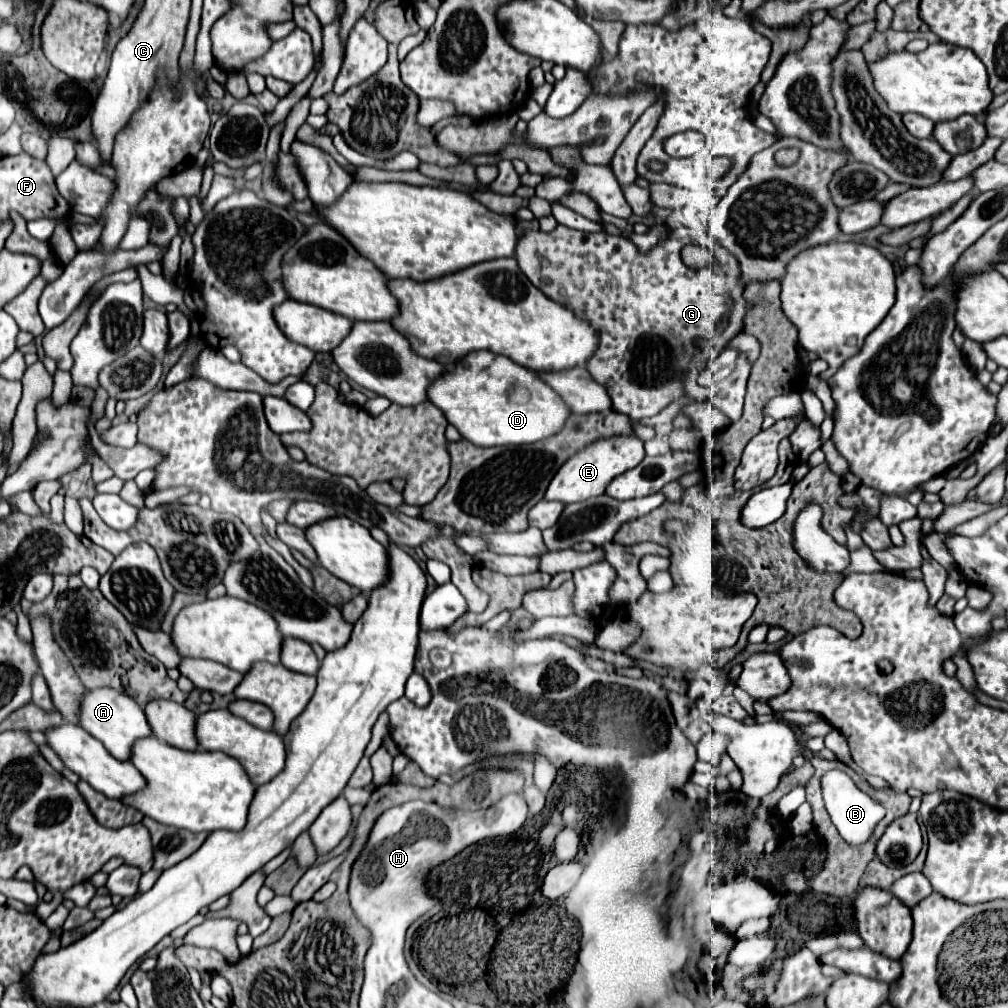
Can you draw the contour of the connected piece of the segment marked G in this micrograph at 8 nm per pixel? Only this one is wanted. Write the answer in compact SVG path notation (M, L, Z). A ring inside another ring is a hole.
M559 224L553 232L525 230L517 246L515 256L519 268L531 280L531 284L537 286L551 300L573 310L577 318L591 320L591 326L599 336L599 346L595 350L595 356L591 356L585 362L587 372L607 390L611 398L611 408L621 414L627 414L631 420L651 418L659 414L665 406L669 406L673 400L685 394L681 380L687 376L687 370L695 366L695 358L699 350L695 348L693 352L693 348L689 348L689 344L685 346L685 342L691 342L691 346L709 342L715 350L723 350L719 346L725 346L743 328L743 316L747 312L747 302L741 296L743 288L739 286L739 282L737 288L729 286L717 274L713 274L711 268L685 266L681 260L681 250L685 244L693 244L693 242L695 242L695 234L689 232L687 228L679 228L673 230L665 242L653 246L649 254L639 254L629 238L619 238L599 232L595 234L581 232ZM733 300L735 306L731 306L731 314L727 316L727 326L719 330L717 324L725 320L725 312L729 308L727 304Z

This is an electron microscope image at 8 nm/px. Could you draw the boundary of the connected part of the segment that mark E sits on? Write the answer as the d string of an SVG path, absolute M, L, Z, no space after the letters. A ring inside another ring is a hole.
M611 436L605 440L595 440L589 446L585 446L583 450L579 450L577 454L573 454L553 476L545 498L547 500L559 500L565 504L571 502L581 502L587 500L591 496L601 496L607 488L607 484L623 474L625 470L635 468L641 460L645 458L645 448L643 448L643 440L637 436Z

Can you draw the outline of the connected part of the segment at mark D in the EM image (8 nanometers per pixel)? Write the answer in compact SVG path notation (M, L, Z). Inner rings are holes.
M467 354L467 358L459 358L453 370L431 382L427 400L439 406L447 422L477 446L539 442L557 434L569 418L569 410L559 394L541 382L535 372L515 366L509 358L495 358L495 354Z

